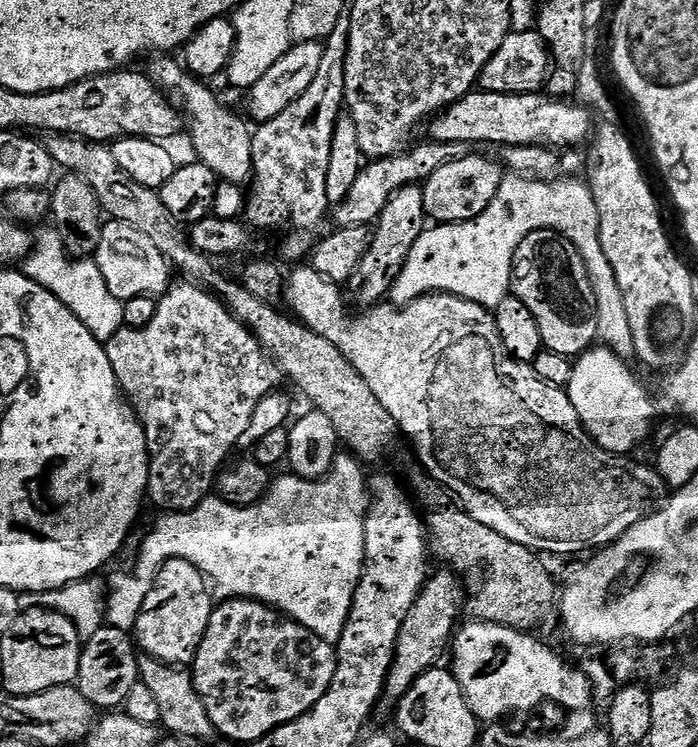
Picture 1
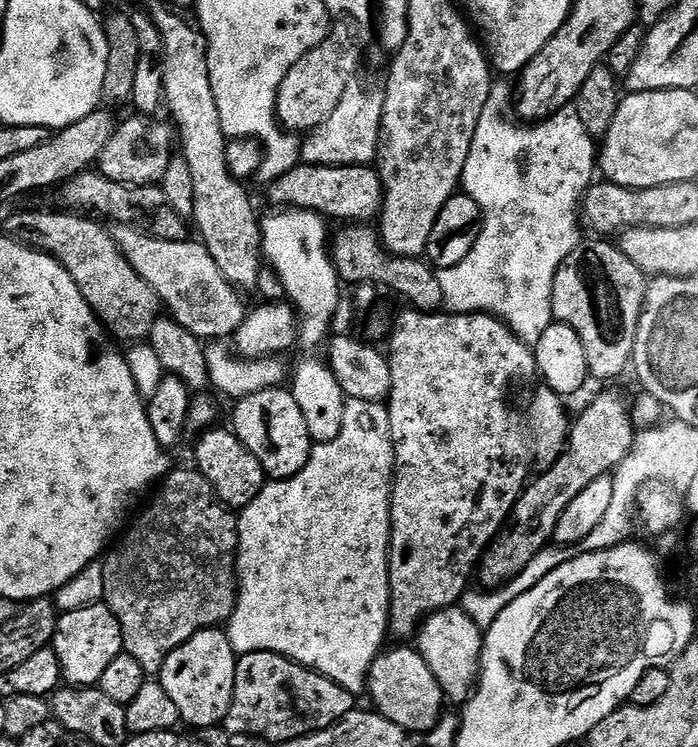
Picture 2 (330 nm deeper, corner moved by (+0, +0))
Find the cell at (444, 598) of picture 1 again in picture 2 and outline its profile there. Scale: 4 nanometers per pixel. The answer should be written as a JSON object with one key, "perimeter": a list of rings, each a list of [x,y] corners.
{"perimeter":[[[606,390],[586,405],[571,425],[563,452],[551,461],[548,472],[542,473],[537,480],[535,477],[520,493],[520,499],[512,508],[510,527],[497,535],[480,558],[478,576],[480,572],[480,580],[484,583],[480,584],[485,589],[501,586],[526,569],[530,560],[555,537],[558,518],[566,506],[570,506],[570,502],[574,502],[574,498],[578,498],[597,476],[614,473],[630,454],[638,428],[632,422],[631,410],[621,400],[616,391]]]}

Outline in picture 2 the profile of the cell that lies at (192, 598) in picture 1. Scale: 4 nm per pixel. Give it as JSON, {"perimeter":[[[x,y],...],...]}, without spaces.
{"perimeter":[[[206,628],[188,638],[167,656],[160,666],[158,682],[174,701],[177,717],[197,730],[223,723],[231,708],[238,656],[230,646],[227,633]]]}

